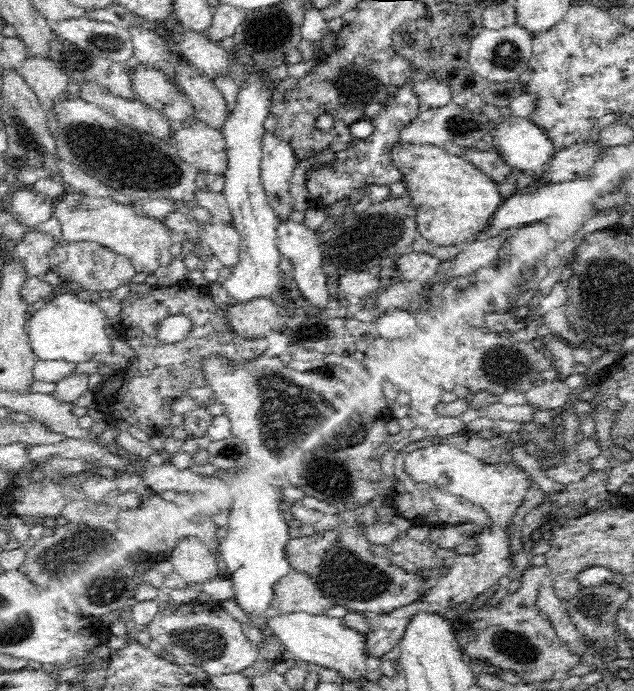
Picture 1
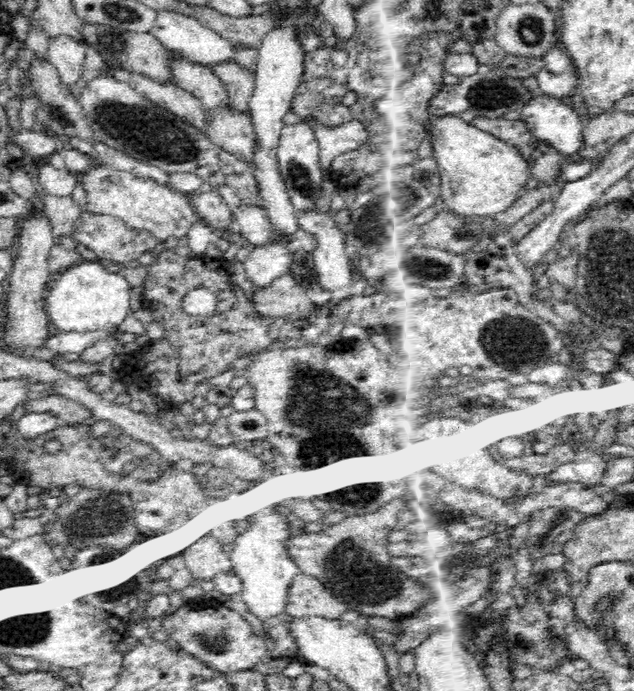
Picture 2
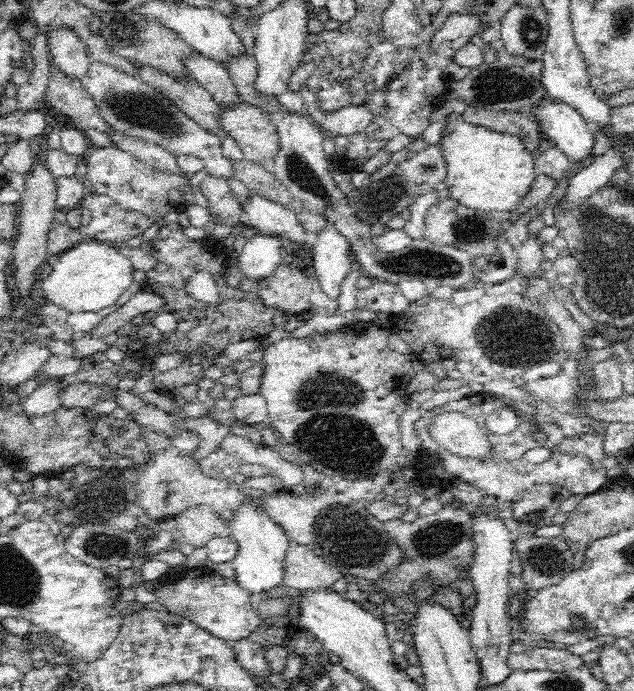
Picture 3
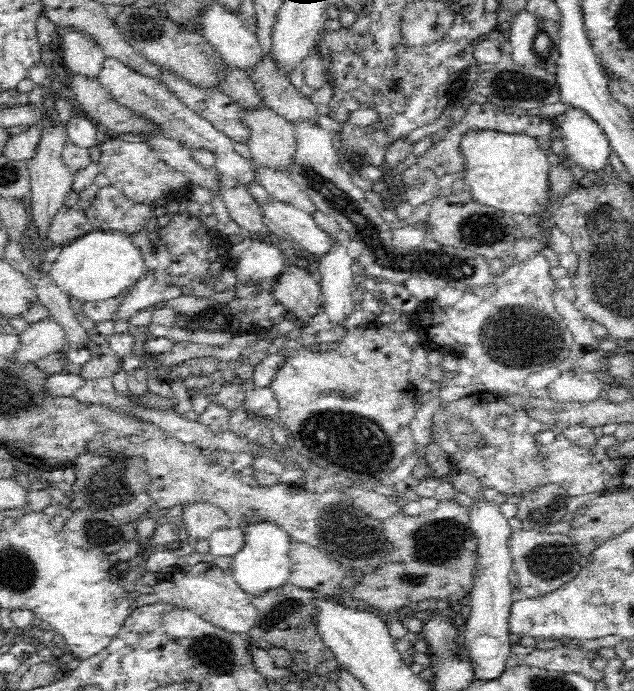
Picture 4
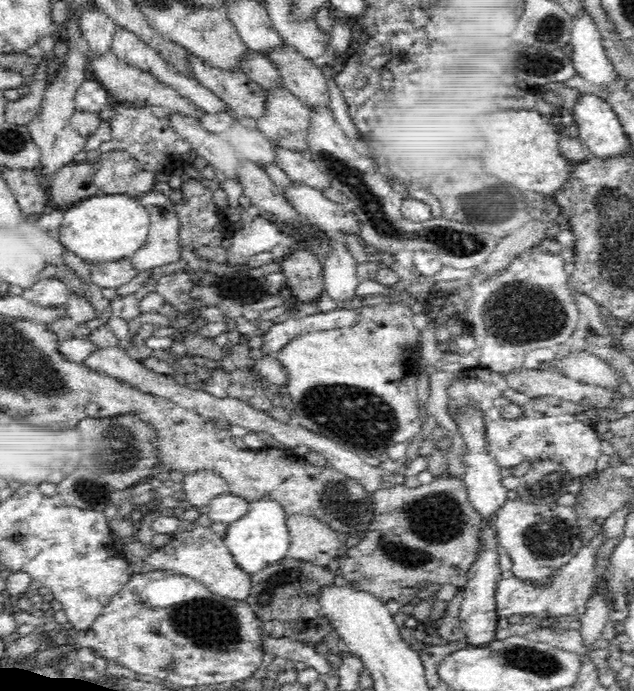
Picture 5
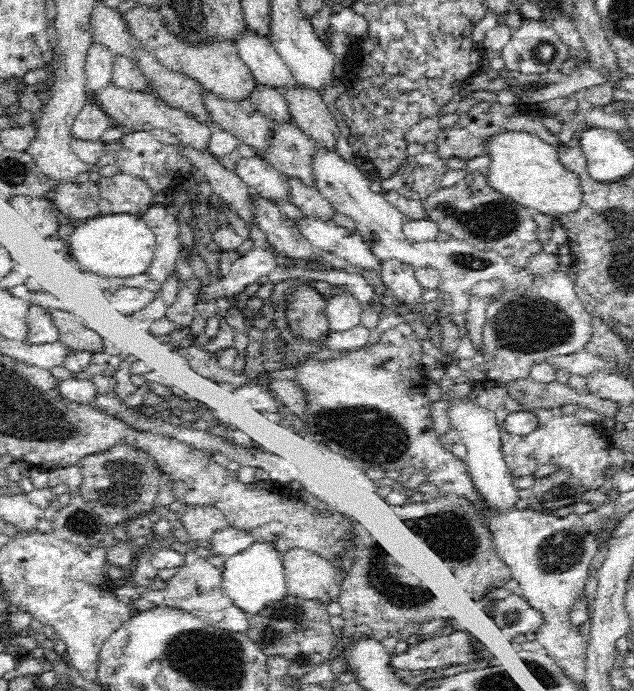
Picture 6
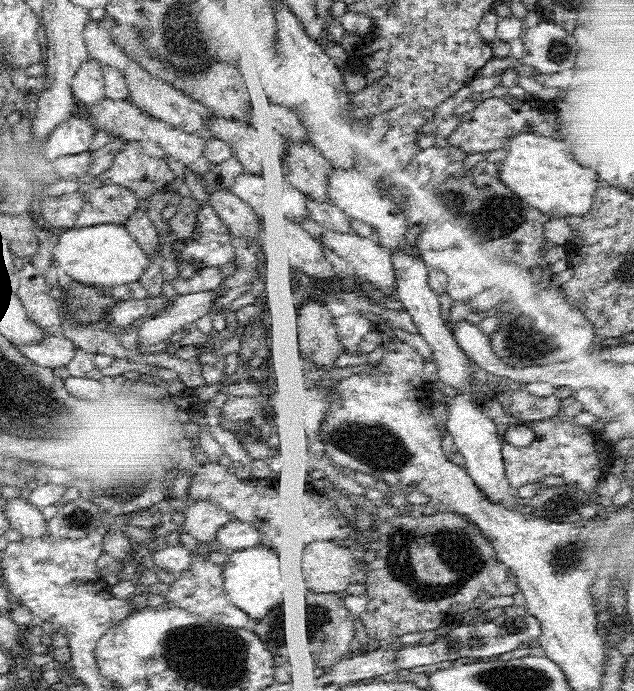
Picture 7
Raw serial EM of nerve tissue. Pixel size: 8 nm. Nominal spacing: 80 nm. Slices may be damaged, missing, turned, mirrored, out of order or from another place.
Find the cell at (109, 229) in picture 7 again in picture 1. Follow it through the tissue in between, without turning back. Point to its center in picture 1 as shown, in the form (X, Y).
(67, 329)

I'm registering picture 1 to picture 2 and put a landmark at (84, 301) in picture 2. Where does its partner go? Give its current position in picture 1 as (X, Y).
(65, 327)

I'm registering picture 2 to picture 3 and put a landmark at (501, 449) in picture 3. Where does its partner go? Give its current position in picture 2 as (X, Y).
(507, 473)

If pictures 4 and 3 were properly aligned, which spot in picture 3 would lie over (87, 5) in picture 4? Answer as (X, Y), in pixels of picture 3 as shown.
(74, 12)

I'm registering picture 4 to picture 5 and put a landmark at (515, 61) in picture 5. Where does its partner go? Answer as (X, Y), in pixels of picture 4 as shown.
(507, 84)

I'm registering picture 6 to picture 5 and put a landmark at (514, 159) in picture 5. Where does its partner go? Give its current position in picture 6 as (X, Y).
(512, 178)

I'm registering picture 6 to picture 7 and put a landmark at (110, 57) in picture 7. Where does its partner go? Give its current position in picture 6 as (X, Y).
(121, 46)

